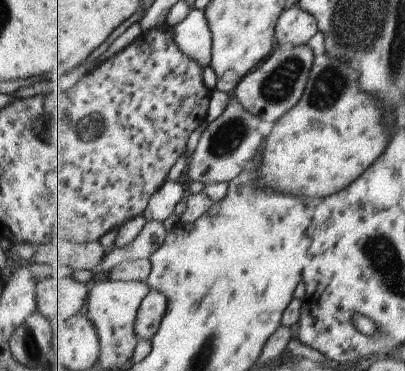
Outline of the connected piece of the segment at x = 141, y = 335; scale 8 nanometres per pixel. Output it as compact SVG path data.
M151 290L150 295L139 307L138 319L135 322L135 333L138 334L138 340L149 340L158 334L160 325L164 320L169 300L158 291Z

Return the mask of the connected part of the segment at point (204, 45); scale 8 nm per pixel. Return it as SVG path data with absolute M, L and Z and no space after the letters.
M193 8L181 24L173 27L165 24L165 28L171 28L173 40L183 54L197 60L203 68L211 67L213 36L207 14L203 10Z

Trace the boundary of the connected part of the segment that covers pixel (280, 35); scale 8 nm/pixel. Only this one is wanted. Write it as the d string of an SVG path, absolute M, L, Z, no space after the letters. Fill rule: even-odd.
M295 4L285 10L279 18L276 40L279 45L302 46L306 45L317 32L320 32L317 18Z

